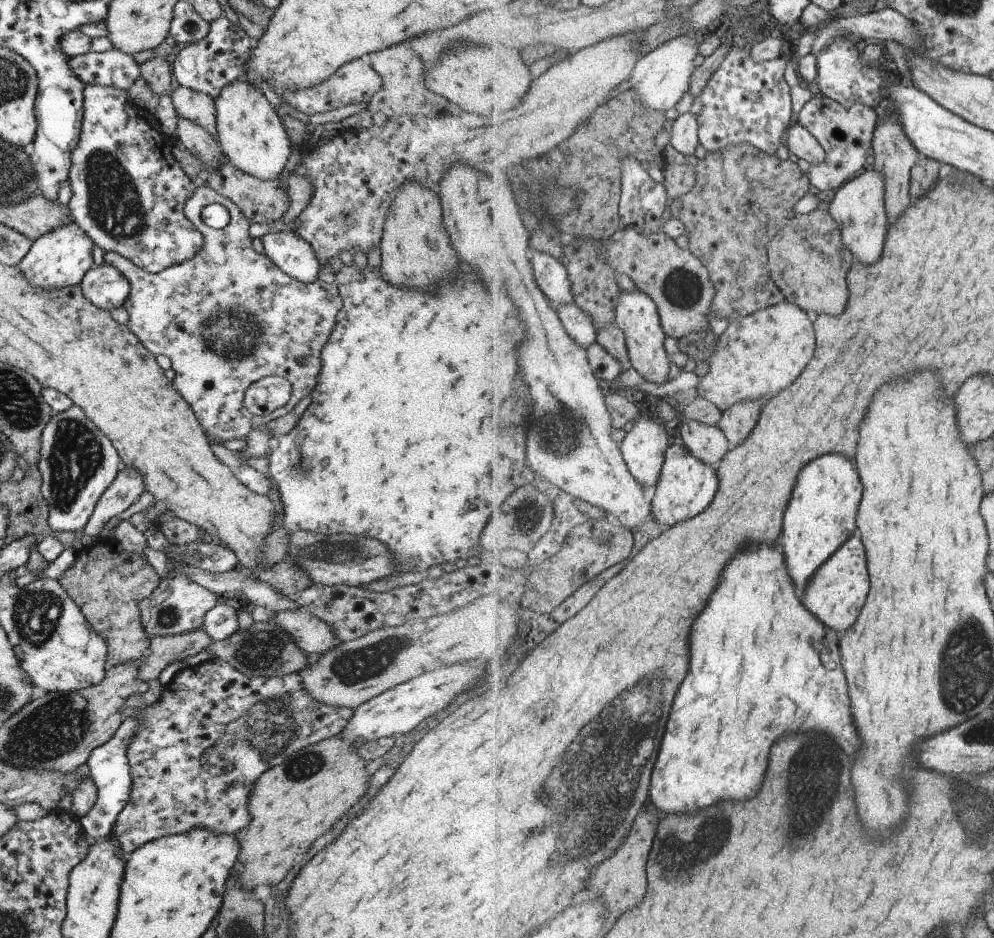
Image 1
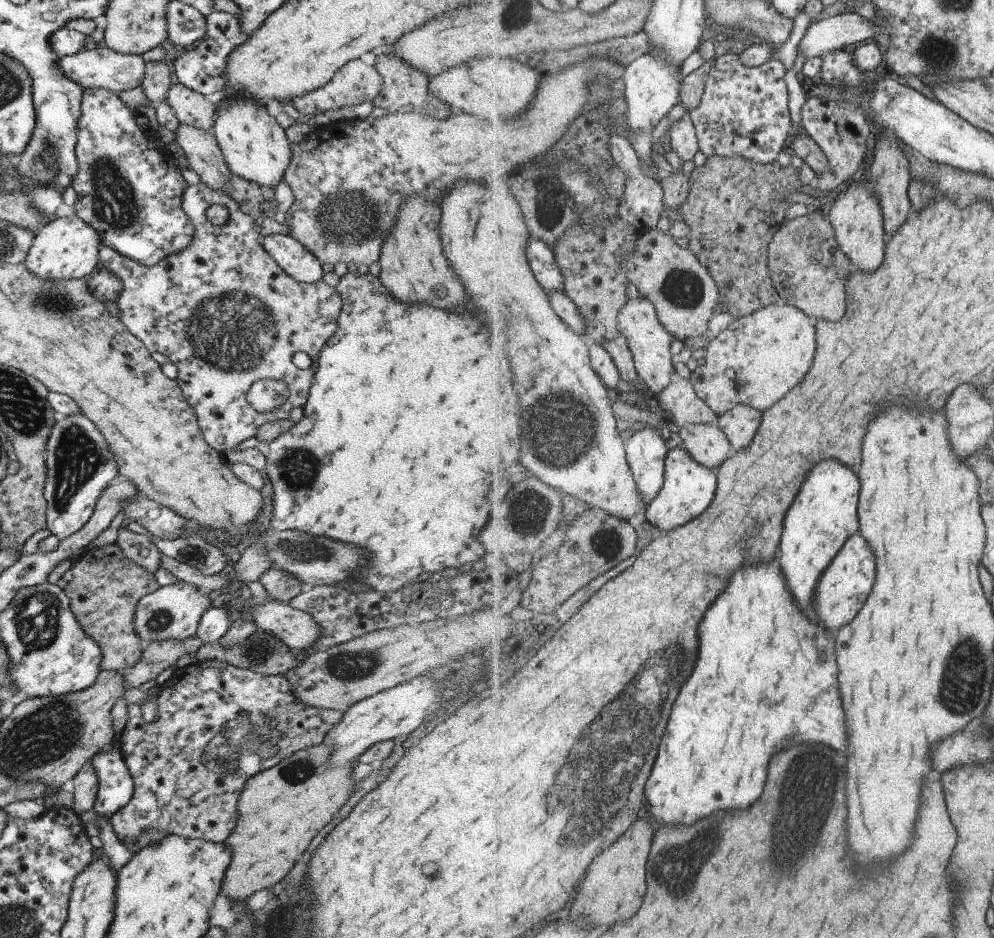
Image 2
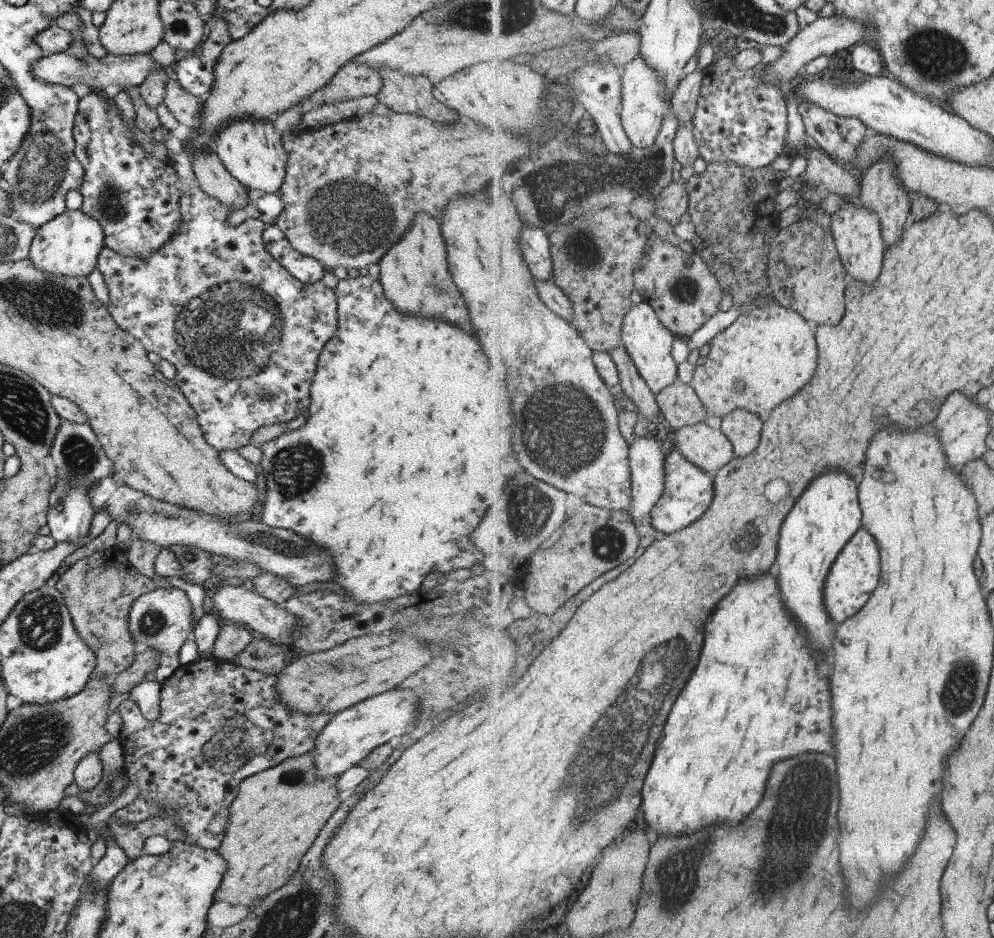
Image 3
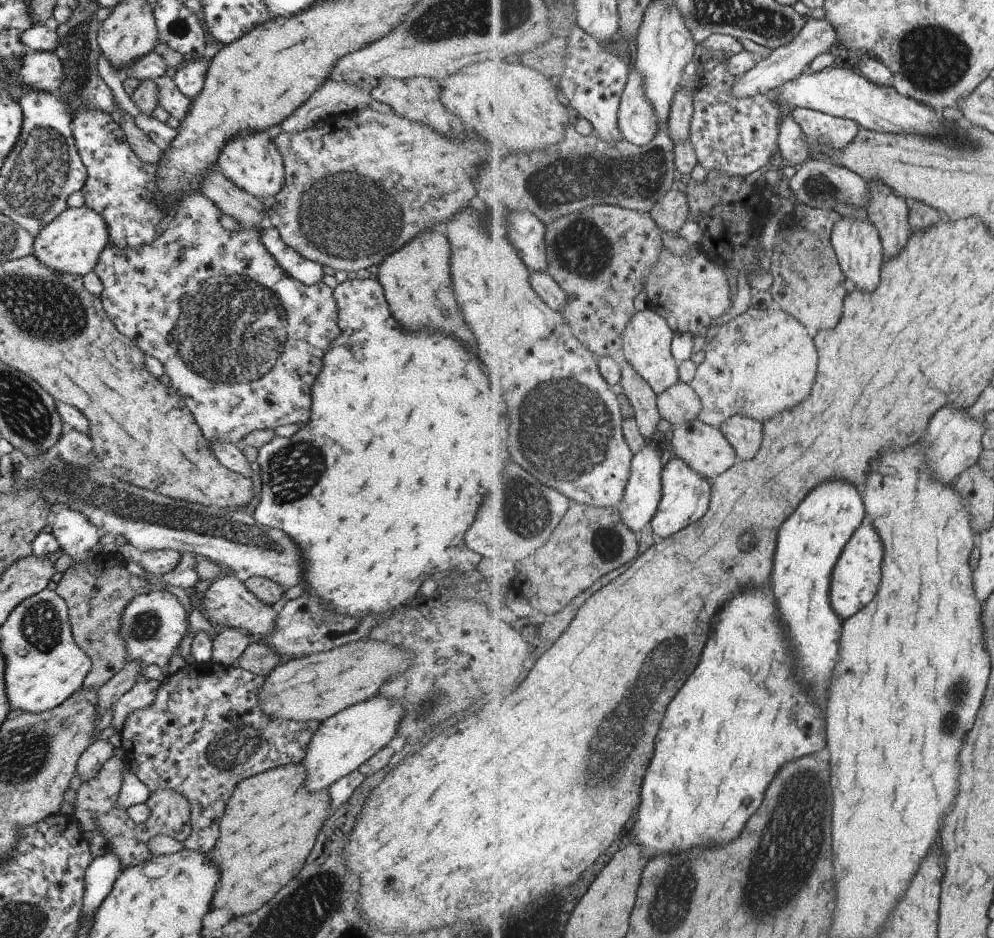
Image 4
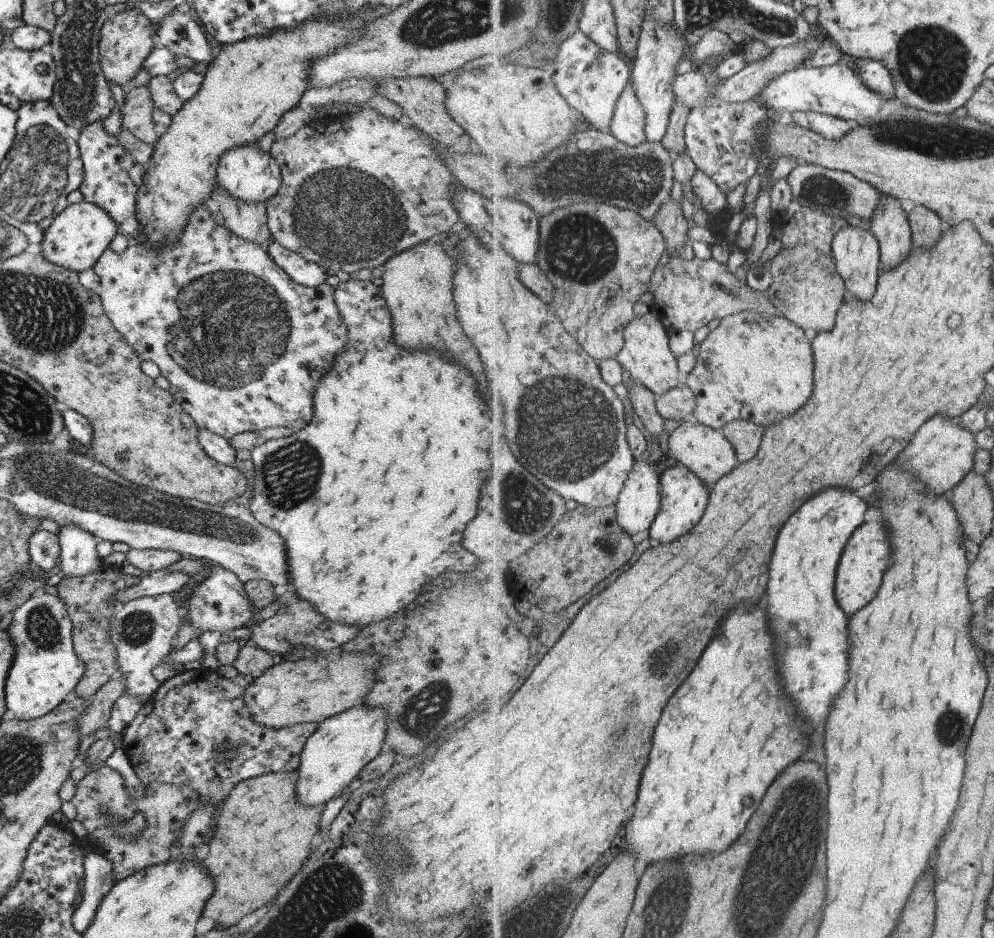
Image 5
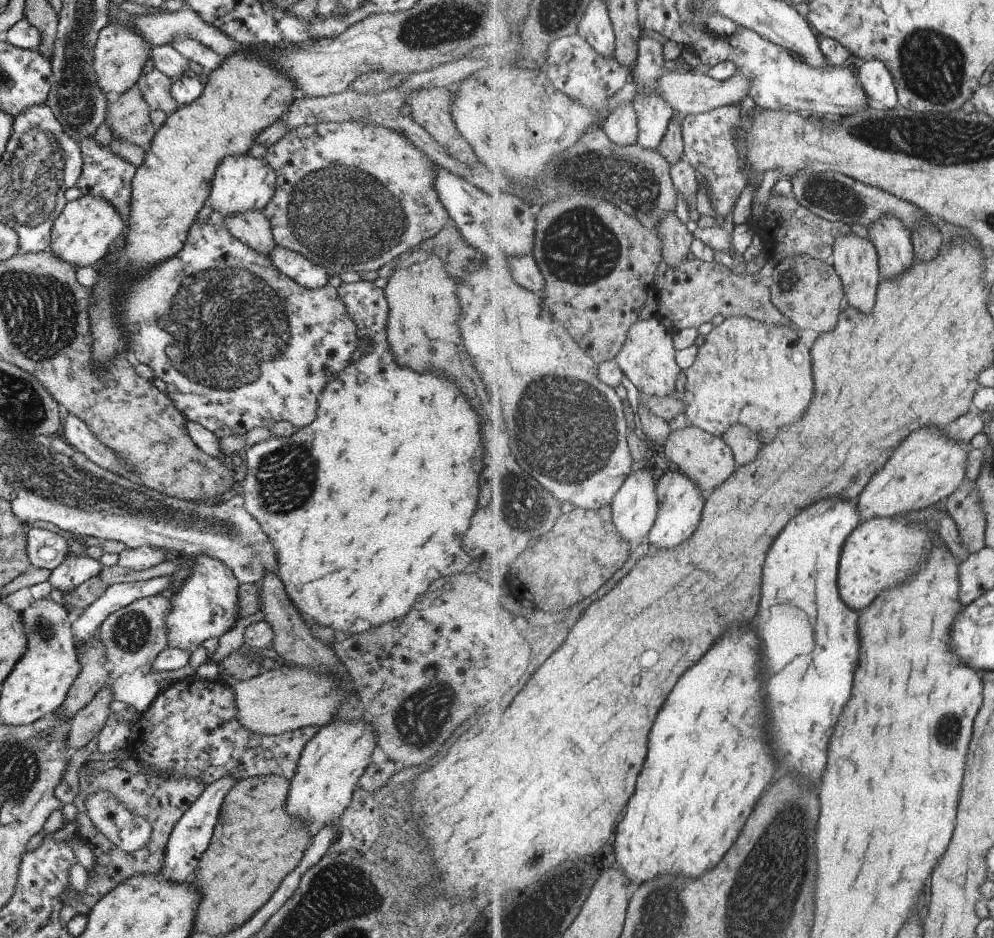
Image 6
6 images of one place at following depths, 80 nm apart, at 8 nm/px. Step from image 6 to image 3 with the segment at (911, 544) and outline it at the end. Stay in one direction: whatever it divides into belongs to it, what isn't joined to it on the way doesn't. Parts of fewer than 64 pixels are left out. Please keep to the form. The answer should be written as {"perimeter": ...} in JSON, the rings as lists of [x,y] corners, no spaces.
{"perimeter":[[[861,527],[859,532],[846,544],[846,548],[834,562],[826,578],[823,593],[828,614],[835,628],[846,620],[853,618],[869,602],[873,590],[881,578],[882,556],[873,535]]]}

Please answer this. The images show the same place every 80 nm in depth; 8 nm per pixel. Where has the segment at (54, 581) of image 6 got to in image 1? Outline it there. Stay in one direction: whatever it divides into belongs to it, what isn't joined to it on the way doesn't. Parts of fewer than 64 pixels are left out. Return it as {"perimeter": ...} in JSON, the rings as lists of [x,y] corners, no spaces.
{"perimeter":[[[73,404],[64,411],[51,413],[40,434],[36,462],[41,477],[40,493],[48,506],[47,522],[51,530],[79,531],[94,511],[101,493],[111,484],[120,466],[120,458],[107,437]]]}

